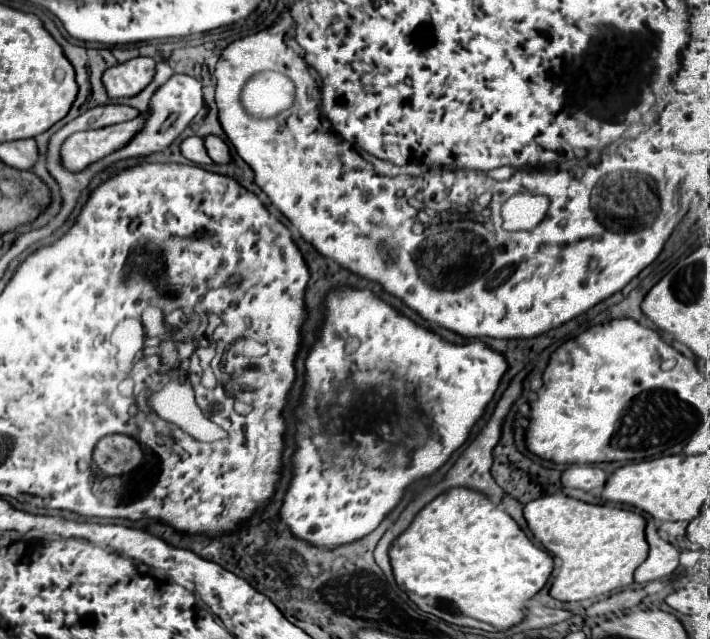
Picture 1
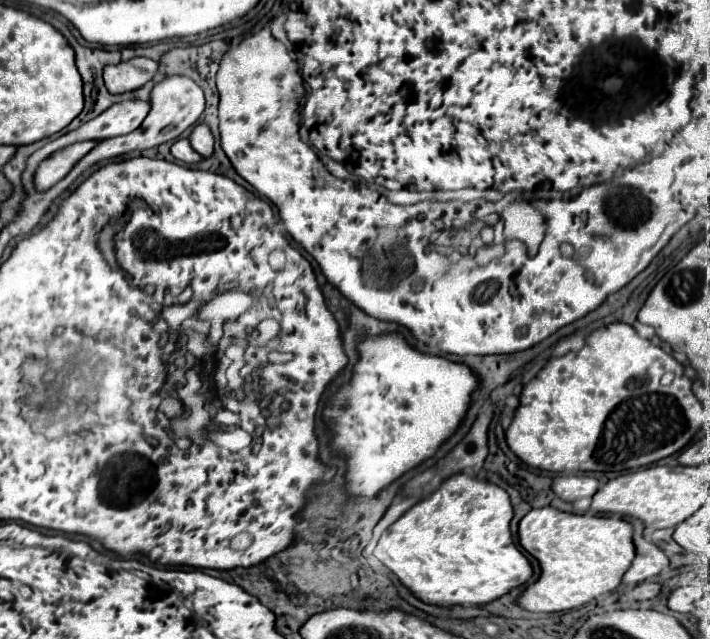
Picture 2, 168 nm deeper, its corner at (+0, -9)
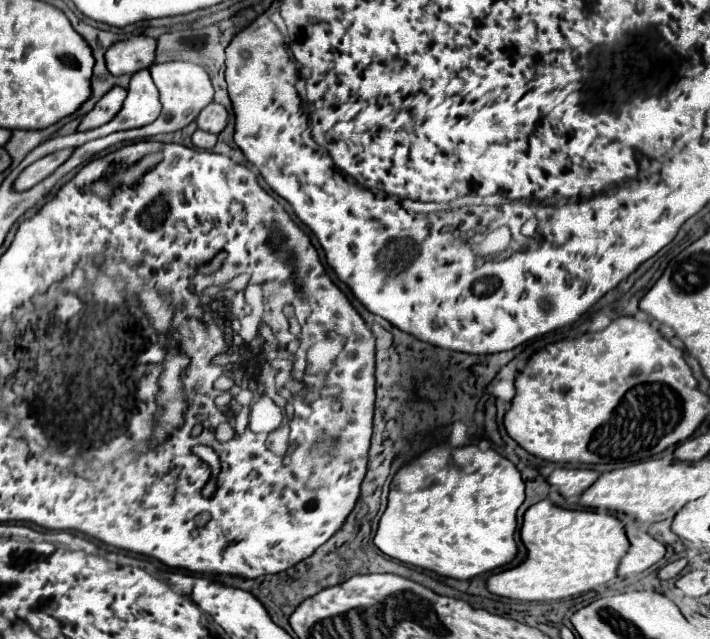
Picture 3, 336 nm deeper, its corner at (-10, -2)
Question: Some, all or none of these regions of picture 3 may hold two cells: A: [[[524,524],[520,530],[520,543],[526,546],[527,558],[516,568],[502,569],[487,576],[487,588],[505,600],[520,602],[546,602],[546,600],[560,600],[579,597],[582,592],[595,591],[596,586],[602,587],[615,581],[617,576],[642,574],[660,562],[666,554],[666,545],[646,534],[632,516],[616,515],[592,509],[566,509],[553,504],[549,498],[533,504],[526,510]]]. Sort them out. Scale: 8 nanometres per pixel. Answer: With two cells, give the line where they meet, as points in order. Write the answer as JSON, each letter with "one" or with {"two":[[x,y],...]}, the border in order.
{"A":{"two":[[619,520],[622,522],[628,538],[629,548],[619,562],[617,568],[618,575]]}}

